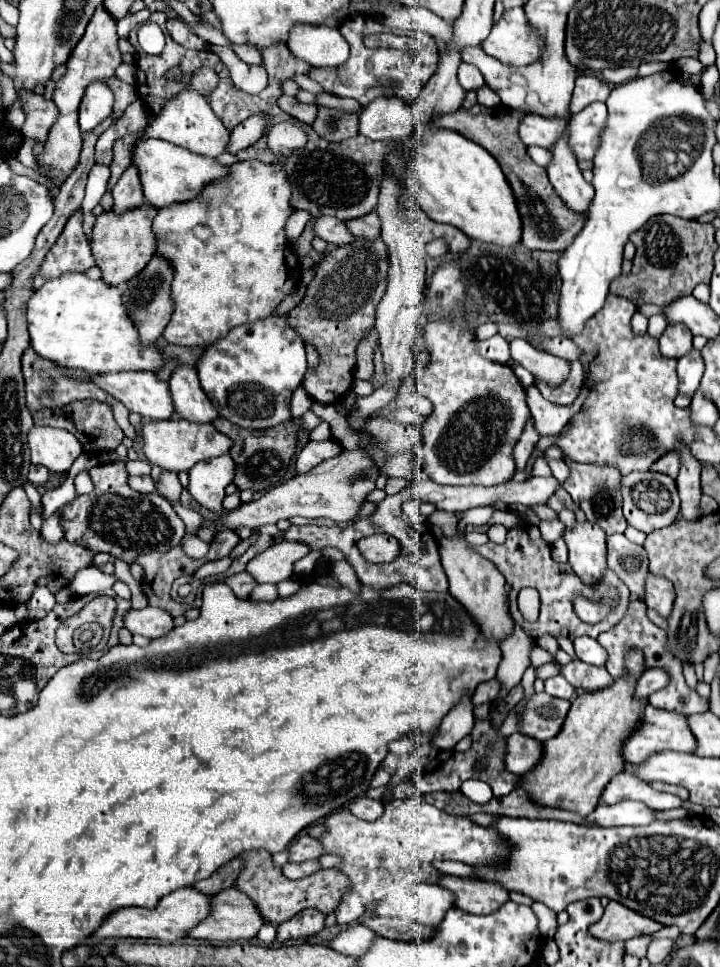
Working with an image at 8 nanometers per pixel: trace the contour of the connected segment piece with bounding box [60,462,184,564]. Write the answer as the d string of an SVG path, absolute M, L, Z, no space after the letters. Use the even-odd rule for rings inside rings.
M122 462L94 466L88 474L94 482L94 492L76 496L60 508L64 538L68 542L82 544L92 552L106 552L132 564L138 554L146 554L150 550L164 552L182 540L184 522L178 518L172 504L156 494L134 492L126 484L128 474Z

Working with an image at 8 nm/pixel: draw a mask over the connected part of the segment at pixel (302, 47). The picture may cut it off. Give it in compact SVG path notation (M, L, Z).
M294 24L286 42L288 50L310 66L338 66L348 60L348 42L338 28Z

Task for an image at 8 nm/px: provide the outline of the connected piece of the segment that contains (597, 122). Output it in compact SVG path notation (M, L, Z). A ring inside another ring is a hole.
M592 102L570 120L570 146L578 160L592 160L598 144L598 134L606 120L606 104Z

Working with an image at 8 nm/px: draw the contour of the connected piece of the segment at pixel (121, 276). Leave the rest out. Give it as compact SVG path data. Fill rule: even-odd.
M144 204L136 210L128 210L126 214L118 216L114 212L104 212L100 218L96 218L94 228L92 228L92 256L96 260L96 266L102 270L102 280L110 286L122 286L150 262L154 254L154 244L156 238L152 234L152 218L154 218L154 208Z

